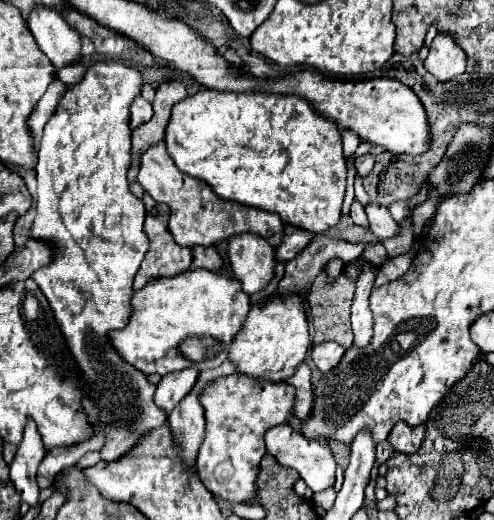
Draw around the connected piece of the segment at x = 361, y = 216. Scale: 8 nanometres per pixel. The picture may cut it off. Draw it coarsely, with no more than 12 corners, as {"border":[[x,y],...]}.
{"border":[[354,199],[350,217],[358,227],[370,229],[364,207]]}

